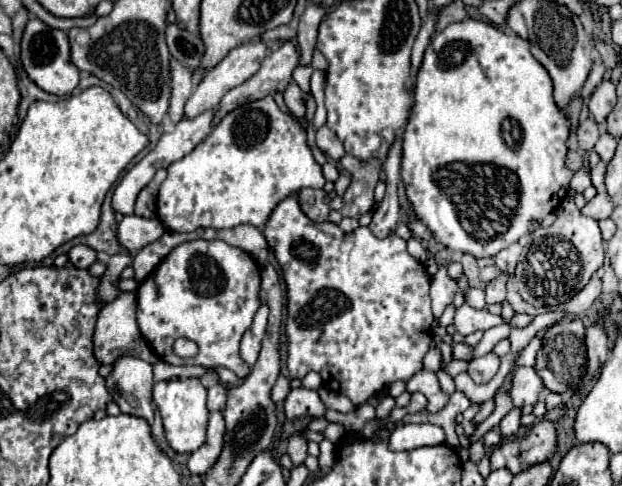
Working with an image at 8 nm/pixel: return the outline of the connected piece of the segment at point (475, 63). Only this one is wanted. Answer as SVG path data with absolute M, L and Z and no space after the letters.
M459 21L437 33L423 57L423 65L417 73L415 81L414 100L415 104L411 115L403 131L403 161L401 161L401 177L407 189L407 197L423 225L429 227L435 241L447 245L449 249L471 253L473 257L493 257L501 249L515 243L521 235L531 233L537 225L535 221L541 221L547 213L557 209L561 205L561 199L565 199L569 181L573 173L565 167L565 155L567 147L565 141L569 137L569 121L567 117L557 109L553 101L553 85L549 73L543 69L543 65L531 55L529 43L521 37L513 37L513 33L505 33L499 27L487 23L487 21Z

